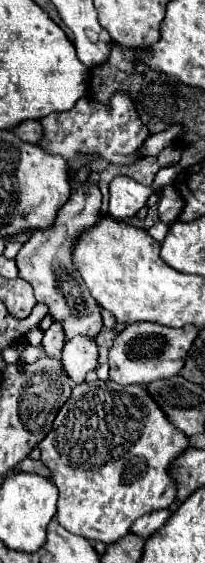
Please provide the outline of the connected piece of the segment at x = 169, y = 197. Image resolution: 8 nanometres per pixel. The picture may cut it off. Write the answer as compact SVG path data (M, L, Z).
M164 186L164 194L162 194L162 200L160 200L160 206L158 206L160 220L164 224L174 224L180 218L184 204L186 202L184 202L182 194L174 186Z

